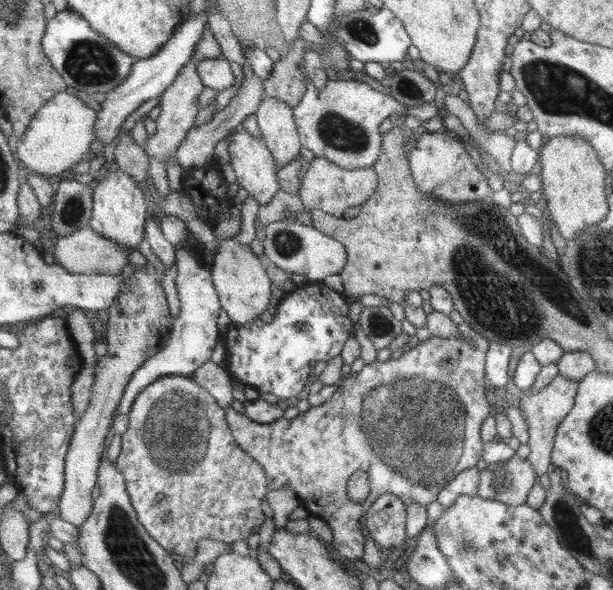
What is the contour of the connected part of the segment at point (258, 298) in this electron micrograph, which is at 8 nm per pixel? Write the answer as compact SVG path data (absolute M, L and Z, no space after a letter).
M234 237L221 240L214 256L214 267L212 268L211 277L214 288L219 296L221 307L226 310L228 317L234 324L251 324L254 320L259 322L260 316L268 308L270 304L270 288L272 283L265 271L265 261L259 259L248 245L242 245Z

